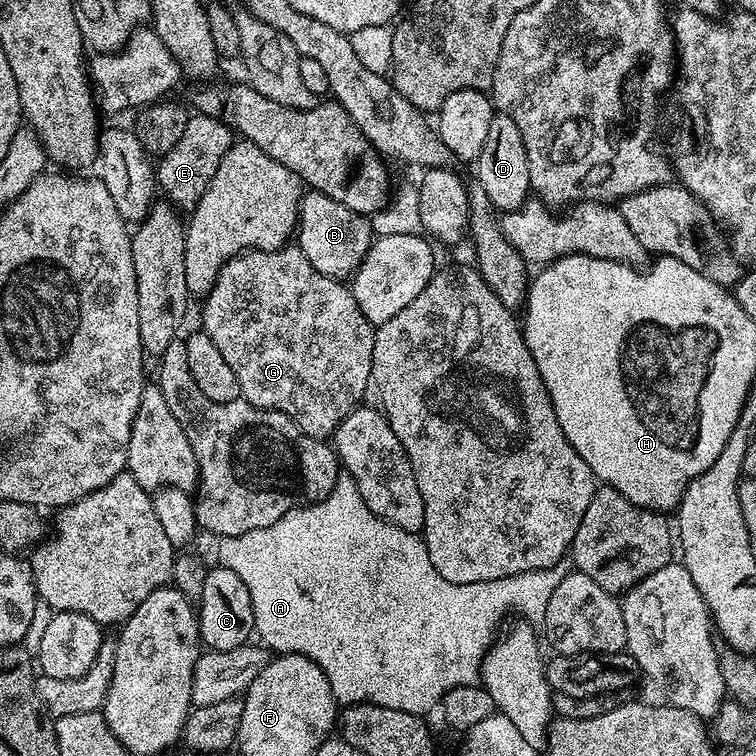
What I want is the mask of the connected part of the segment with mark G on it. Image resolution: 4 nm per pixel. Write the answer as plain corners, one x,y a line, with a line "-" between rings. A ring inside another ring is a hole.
285,246
276,252
242,252
234,258
230,258
222,266
208,295
203,297
202,304
204,304
204,309
200,312
200,320
204,323
201,324
202,331
208,335
210,342
214,342
214,346
218,346
222,358
226,358
226,363
230,365
230,370
234,370
234,378
238,378
241,397
254,407
269,408
271,412
286,414
308,437
323,441
325,438
331,437
342,422
342,418
354,411
363,401
360,399
363,398
364,391
372,384
376,328
364,318
358,302
352,297
351,287
345,286
341,281
329,279
321,272
316,272
314,266
306,258
306,254
300,252
299,247

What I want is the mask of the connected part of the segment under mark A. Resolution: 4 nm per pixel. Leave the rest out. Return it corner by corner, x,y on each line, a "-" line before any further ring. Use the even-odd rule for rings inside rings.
347,474
336,477
334,490
330,490
328,496
315,502
305,503
303,506
291,508
286,515
278,518
278,522
274,522
274,526
266,526
262,530
250,530
241,536
225,536
219,541
219,544
219,563
223,567
234,570
234,574
238,574
238,578
242,578
242,582
246,582
246,590
250,590
250,602
254,606
255,635
261,636
259,639
273,653
295,654
313,660
326,674
337,705
373,704
374,706
386,706
390,710
402,710
419,717
423,717
424,712
430,711
435,704
437,707
450,690
479,681
480,664
484,661
484,653
492,647
497,639
498,633
501,631
500,623
507,618
511,608
516,612
521,612
524,615
521,617
525,621
543,621
550,596
557,589
558,584
574,571
571,559
565,558
554,566
514,574
510,578
501,580
478,582
477,584
446,582
446,578
442,578
442,574
438,574
438,570
434,570
434,562
430,562
430,554
426,550
423,539
417,533
398,530
398,526
390,526
390,522
386,522
372,513
370,506
366,506
366,502
362,502
362,494
358,494
358,486
354,482
354,478

